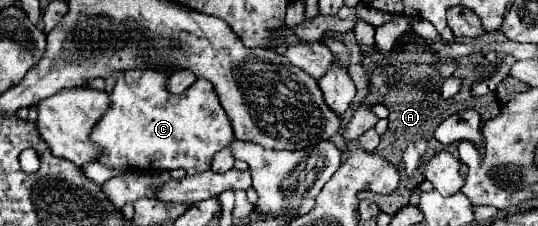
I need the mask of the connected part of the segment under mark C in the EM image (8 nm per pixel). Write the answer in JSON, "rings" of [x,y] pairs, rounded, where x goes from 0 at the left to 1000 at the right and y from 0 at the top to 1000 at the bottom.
{"rings":[[[242,305],[223,332],[204,412],[204,473],[171,580],[171,624],[193,650],[193,686],[186,695],[190,730],[294,757],[342,748],[349,774],[392,748],[398,686],[435,615],[428,527],[413,482],[398,385],[383,350],[364,350],[349,403],[320,420],[309,403],[309,367],[312,350],[297,305]]]}

